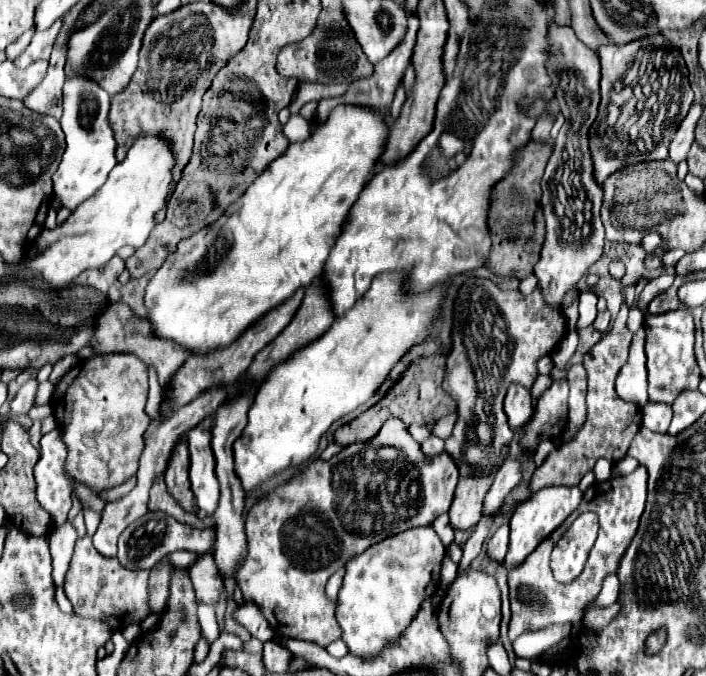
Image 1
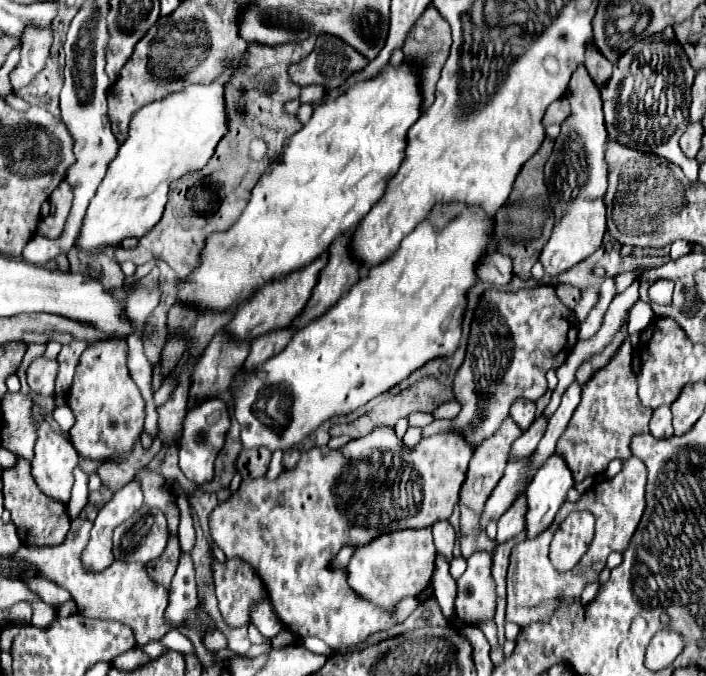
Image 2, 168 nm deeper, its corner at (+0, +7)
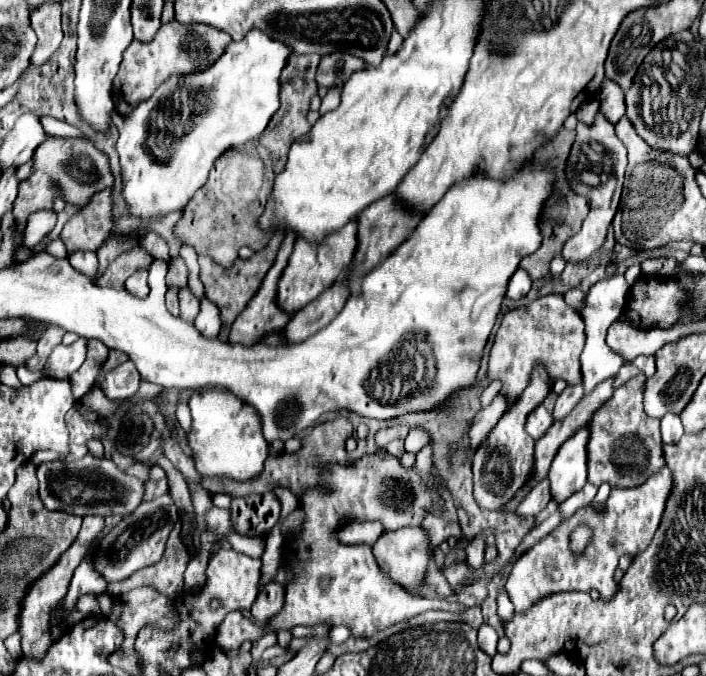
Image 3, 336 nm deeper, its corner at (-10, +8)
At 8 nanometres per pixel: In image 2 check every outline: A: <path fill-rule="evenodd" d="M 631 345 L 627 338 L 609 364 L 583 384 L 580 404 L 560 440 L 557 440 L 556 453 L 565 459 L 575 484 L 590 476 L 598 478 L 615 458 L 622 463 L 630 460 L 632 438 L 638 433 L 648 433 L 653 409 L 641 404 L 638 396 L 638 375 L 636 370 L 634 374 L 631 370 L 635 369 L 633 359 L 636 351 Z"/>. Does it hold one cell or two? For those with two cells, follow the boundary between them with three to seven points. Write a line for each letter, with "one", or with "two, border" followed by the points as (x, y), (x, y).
A: one

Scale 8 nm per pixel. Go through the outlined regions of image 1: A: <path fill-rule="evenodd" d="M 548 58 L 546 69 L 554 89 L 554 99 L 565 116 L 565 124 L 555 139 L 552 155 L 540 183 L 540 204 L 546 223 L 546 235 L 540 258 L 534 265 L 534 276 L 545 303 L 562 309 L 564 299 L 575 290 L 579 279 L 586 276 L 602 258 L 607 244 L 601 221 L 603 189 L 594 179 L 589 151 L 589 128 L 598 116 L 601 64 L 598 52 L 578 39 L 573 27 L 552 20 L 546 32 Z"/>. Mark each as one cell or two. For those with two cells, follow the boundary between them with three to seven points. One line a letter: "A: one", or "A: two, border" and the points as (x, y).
A: one

